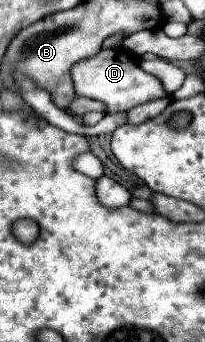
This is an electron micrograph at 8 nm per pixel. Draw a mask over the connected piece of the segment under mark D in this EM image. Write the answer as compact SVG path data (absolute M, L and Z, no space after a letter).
M123 48L101 50L97 56L93 56L89 60L83 60L83 62L77 62L73 66L71 74L73 74L77 96L93 98L93 100L99 100L99 102L107 104L109 114L125 112L125 110L131 110L139 104L145 104L145 102L167 96L163 84L155 76L143 72L139 68L137 60L131 58L131 54L127 54L127 50L123 50Z

